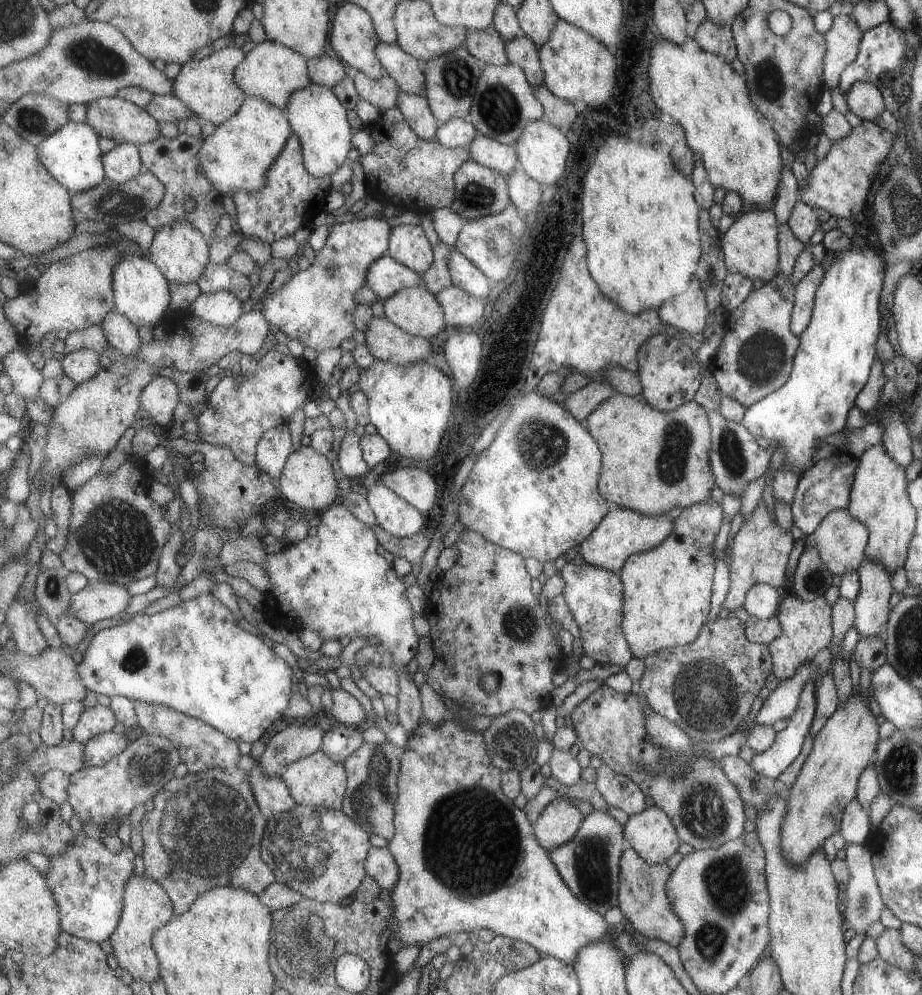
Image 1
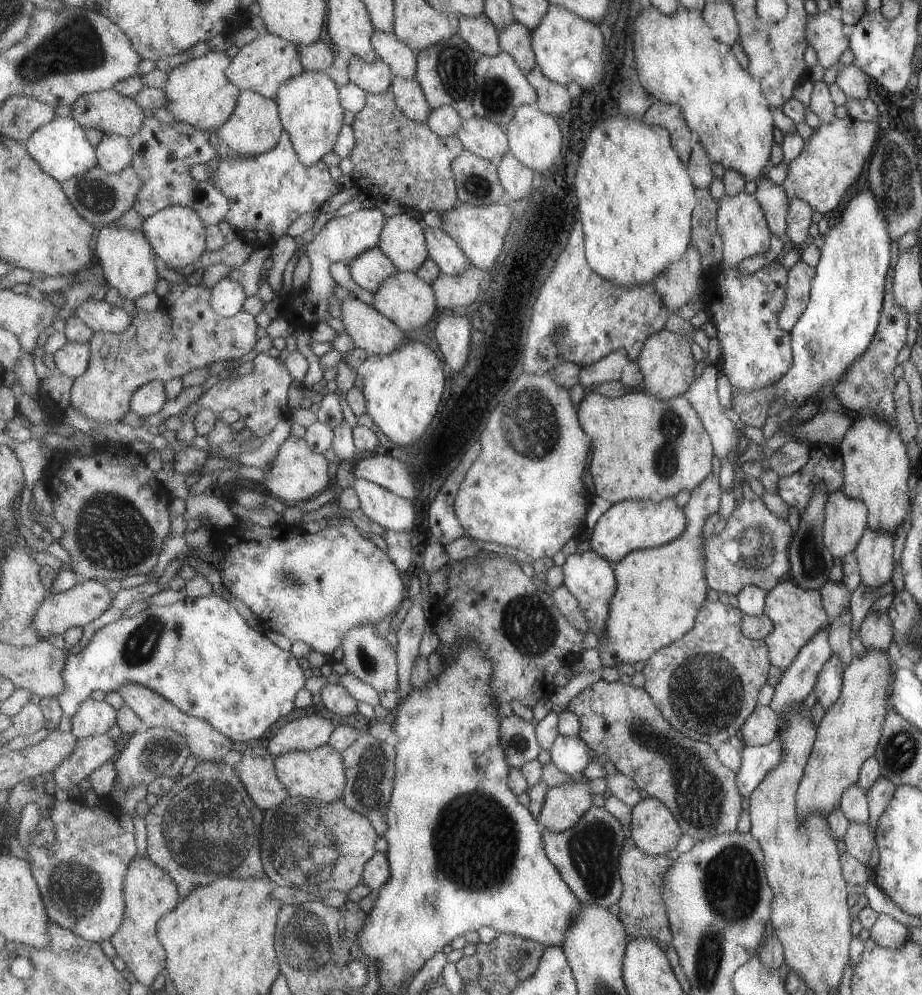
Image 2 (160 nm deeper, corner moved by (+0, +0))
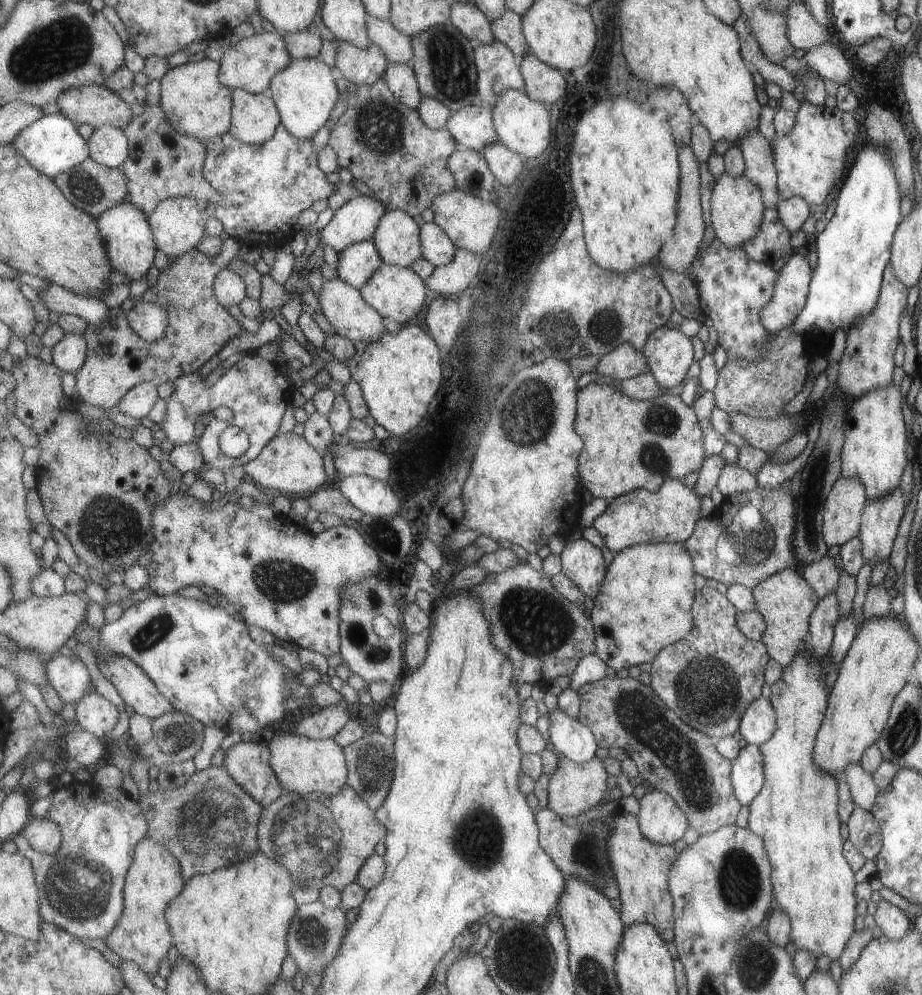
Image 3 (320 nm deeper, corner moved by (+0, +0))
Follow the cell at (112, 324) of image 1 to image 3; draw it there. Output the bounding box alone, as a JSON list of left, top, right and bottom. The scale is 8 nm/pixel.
[38,284,111,323]

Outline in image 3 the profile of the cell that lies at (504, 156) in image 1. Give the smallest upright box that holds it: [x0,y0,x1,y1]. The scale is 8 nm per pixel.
[445,105,499,150]

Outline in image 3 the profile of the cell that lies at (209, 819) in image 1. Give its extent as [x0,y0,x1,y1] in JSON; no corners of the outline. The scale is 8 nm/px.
[141,766,264,881]

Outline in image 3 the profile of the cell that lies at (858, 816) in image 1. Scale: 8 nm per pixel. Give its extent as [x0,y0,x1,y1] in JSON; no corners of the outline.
[841,762,878,811]

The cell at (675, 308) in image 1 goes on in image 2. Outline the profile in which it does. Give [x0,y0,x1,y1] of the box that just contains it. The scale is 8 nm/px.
[652,240,705,313]

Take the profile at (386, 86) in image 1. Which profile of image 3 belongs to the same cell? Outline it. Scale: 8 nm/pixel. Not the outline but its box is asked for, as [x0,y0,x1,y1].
[335,41,390,85]

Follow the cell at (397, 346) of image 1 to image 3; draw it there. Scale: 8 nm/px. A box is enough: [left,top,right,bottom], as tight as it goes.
[319,276,387,344]

